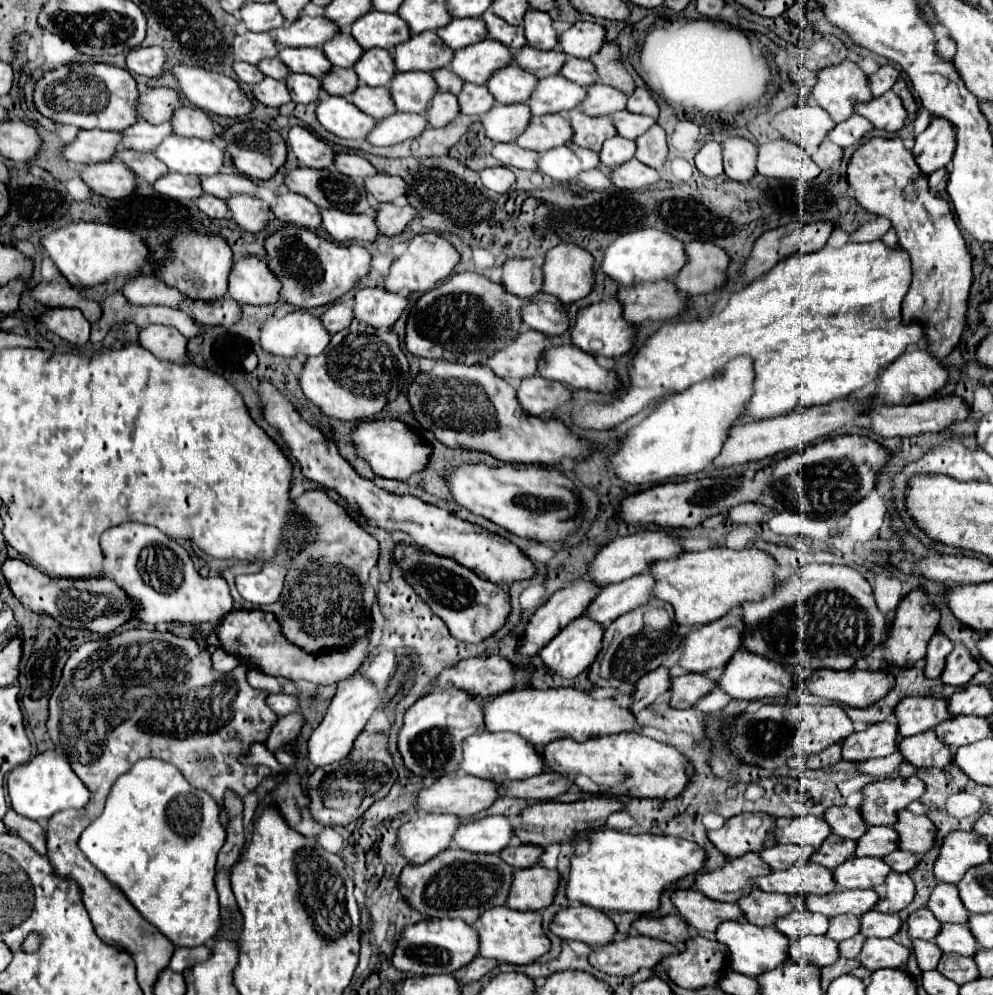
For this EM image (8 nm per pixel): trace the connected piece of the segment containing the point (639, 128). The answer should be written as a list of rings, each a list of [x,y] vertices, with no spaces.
[[[619,110],[615,114],[609,116],[617,128],[617,134],[629,140],[635,140],[639,134],[643,134],[645,130],[649,130],[651,124],[655,124],[655,118],[651,116],[641,116],[641,114],[633,114],[627,110]]]

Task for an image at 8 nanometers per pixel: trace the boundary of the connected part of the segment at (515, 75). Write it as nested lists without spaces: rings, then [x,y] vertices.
[[[509,64],[491,74],[487,80],[487,90],[495,96],[501,104],[515,104],[515,102],[527,102],[531,90],[535,88],[537,78],[527,74],[523,68]]]

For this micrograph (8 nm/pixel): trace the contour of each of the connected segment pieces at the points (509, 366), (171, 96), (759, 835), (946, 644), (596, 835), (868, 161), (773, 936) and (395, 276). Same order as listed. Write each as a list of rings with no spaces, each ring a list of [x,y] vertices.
[[[525,330],[501,350],[495,350],[487,360],[489,366],[501,378],[527,378],[537,370],[537,362],[543,352],[545,336],[535,330]]]
[[[147,88],[139,92],[139,100],[137,100],[139,118],[151,124],[167,122],[175,106],[181,106],[181,102],[177,92],[171,88]]]
[[[739,814],[739,816],[727,818],[719,830],[711,830],[707,832],[707,836],[723,856],[737,858],[739,854],[759,852],[769,846],[775,846],[775,838],[771,838],[771,834],[775,832],[775,826],[777,826],[775,818],[765,816],[765,814]]]
[[[935,634],[931,640],[929,640],[929,646],[927,646],[927,656],[925,656],[925,668],[923,668],[923,674],[927,678],[939,678],[941,670],[943,670],[943,662],[947,658],[947,654],[953,650],[953,644],[941,636],[941,634]]]
[[[619,830],[589,832],[587,846],[571,856],[571,872],[565,886],[567,898],[597,910],[649,914],[659,908],[665,886],[703,868],[705,852],[689,840],[657,834],[627,834]]]
[[[869,138],[865,144],[861,144],[847,164],[847,184],[855,192],[855,200],[861,208],[865,208],[869,214],[885,216],[891,220],[897,236],[899,246],[909,254],[911,268],[913,268],[913,280],[909,286],[909,292],[903,300],[903,322],[919,322],[925,330],[925,338],[929,340],[929,354],[937,360],[943,360],[959,342],[963,324],[965,324],[965,310],[969,300],[969,288],[971,288],[971,256],[965,248],[965,240],[955,224],[955,218],[951,214],[951,208],[945,200],[929,194],[927,178],[919,174],[919,166],[915,164],[913,154],[903,146],[901,138]]]
[[[727,920],[727,922],[719,924],[717,942],[727,946],[731,970],[745,974],[745,976],[751,976],[751,978],[755,978],[761,972],[773,970],[775,966],[779,966],[779,962],[785,962],[787,946],[789,946],[789,940],[783,938],[783,934],[779,934],[779,930],[761,928],[761,926],[749,924],[745,920]]]
[[[433,232],[417,234],[415,238],[409,240],[407,252],[393,260],[389,274],[383,278],[383,288],[393,293],[407,288],[409,292],[421,292],[423,294],[427,290],[433,290],[441,280],[445,280],[453,272],[457,262],[459,262],[457,250],[443,236],[433,234]]]

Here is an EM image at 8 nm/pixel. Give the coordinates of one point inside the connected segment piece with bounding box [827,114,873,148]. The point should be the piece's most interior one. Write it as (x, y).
(847, 132)

